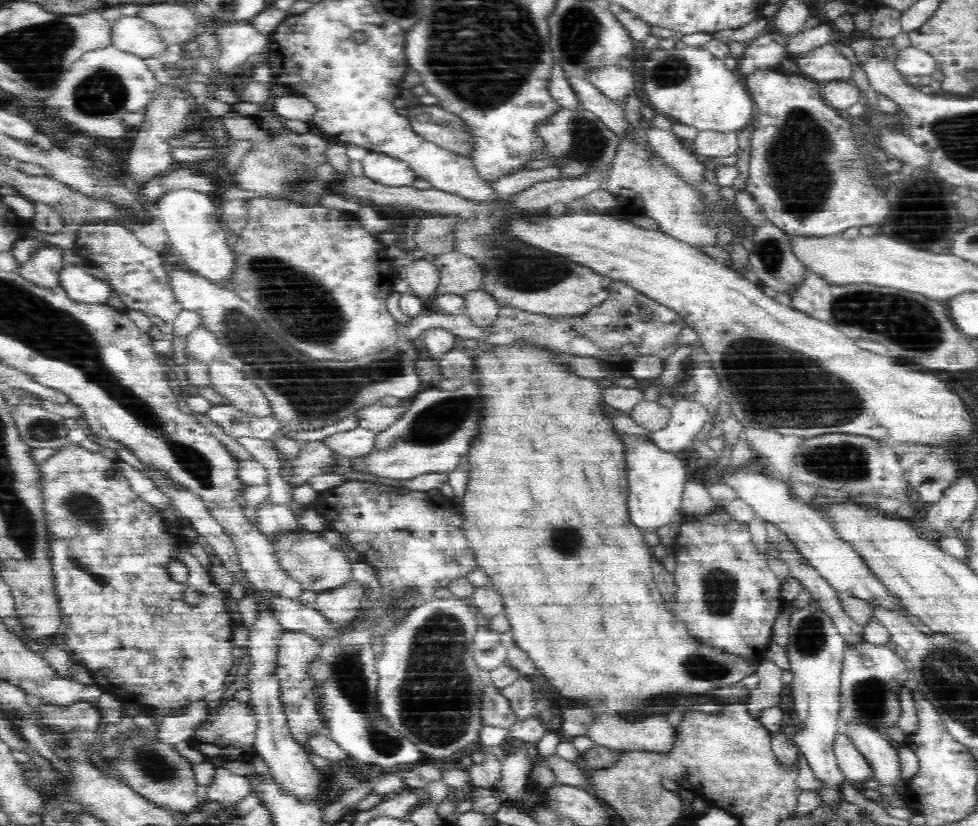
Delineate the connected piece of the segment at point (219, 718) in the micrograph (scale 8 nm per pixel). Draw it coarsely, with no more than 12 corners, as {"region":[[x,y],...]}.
{"region":[[252,701],[207,707],[187,743],[210,763],[257,758]]}

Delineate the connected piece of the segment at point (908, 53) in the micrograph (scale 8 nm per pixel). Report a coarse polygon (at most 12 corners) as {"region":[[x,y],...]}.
{"region":[[915,46],[898,49],[896,68],[906,76],[937,77],[934,59]]}

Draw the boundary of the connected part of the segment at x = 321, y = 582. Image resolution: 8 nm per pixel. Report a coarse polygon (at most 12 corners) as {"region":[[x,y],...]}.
{"region":[[301,529],[274,544],[283,567],[318,593],[357,583],[354,560]]}

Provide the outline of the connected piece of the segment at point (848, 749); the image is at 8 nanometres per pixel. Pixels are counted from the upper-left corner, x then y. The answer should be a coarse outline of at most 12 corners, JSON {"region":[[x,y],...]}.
{"region":[[844,733],[833,751],[844,780],[876,776],[871,760]]}

